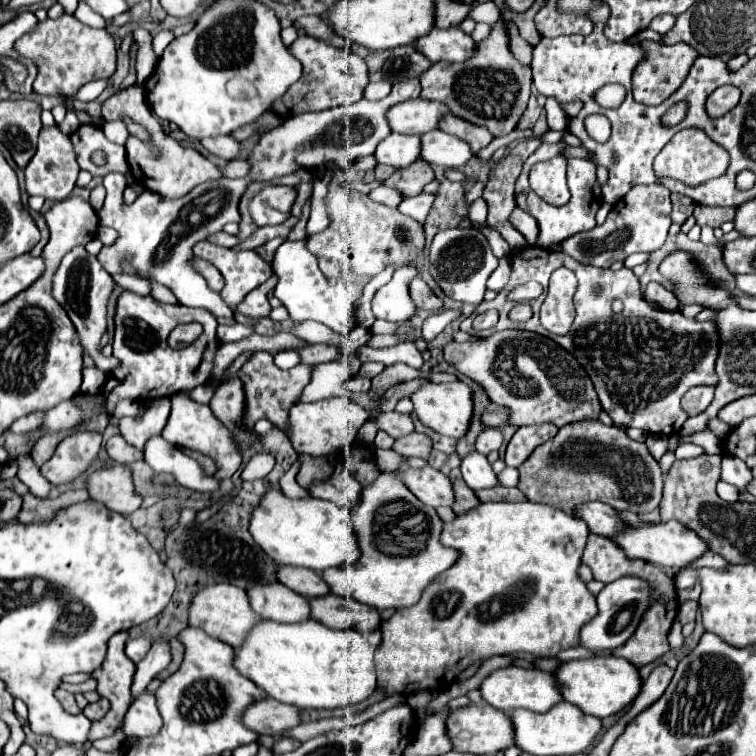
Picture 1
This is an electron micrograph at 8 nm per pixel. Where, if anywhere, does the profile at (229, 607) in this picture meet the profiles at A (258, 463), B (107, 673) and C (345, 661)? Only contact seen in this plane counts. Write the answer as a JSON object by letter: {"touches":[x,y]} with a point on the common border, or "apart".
{"A":"apart","B":"apart","C":{"touches":[247,633]}}

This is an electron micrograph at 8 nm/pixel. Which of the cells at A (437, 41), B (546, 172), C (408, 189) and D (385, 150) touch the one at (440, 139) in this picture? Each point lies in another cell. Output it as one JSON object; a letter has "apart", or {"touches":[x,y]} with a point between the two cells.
{"A":"apart","B":"apart","C":{"touches":[425,161]},"D":{"touches":[420,147]}}

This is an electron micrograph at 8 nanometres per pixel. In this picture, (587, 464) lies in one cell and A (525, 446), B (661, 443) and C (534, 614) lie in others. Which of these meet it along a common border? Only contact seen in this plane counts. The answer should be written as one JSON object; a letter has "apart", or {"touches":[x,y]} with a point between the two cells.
{"A":{"touches":[537,447]},"B":{"touches":[650,452]},"C":{"touches":[550,505]}}

